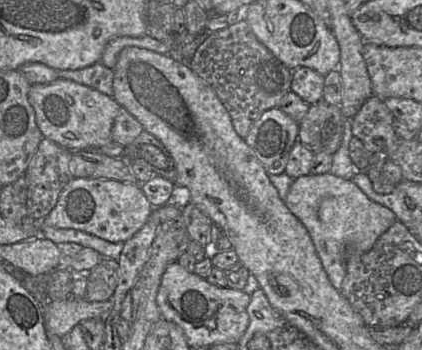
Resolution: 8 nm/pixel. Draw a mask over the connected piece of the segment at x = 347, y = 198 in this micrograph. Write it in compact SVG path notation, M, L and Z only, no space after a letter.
M330 172L295 178L284 203L307 229L322 266L336 290L341 290L346 275L346 246L352 246L361 253L368 252L379 236L397 220L389 208L369 199L353 181Z

